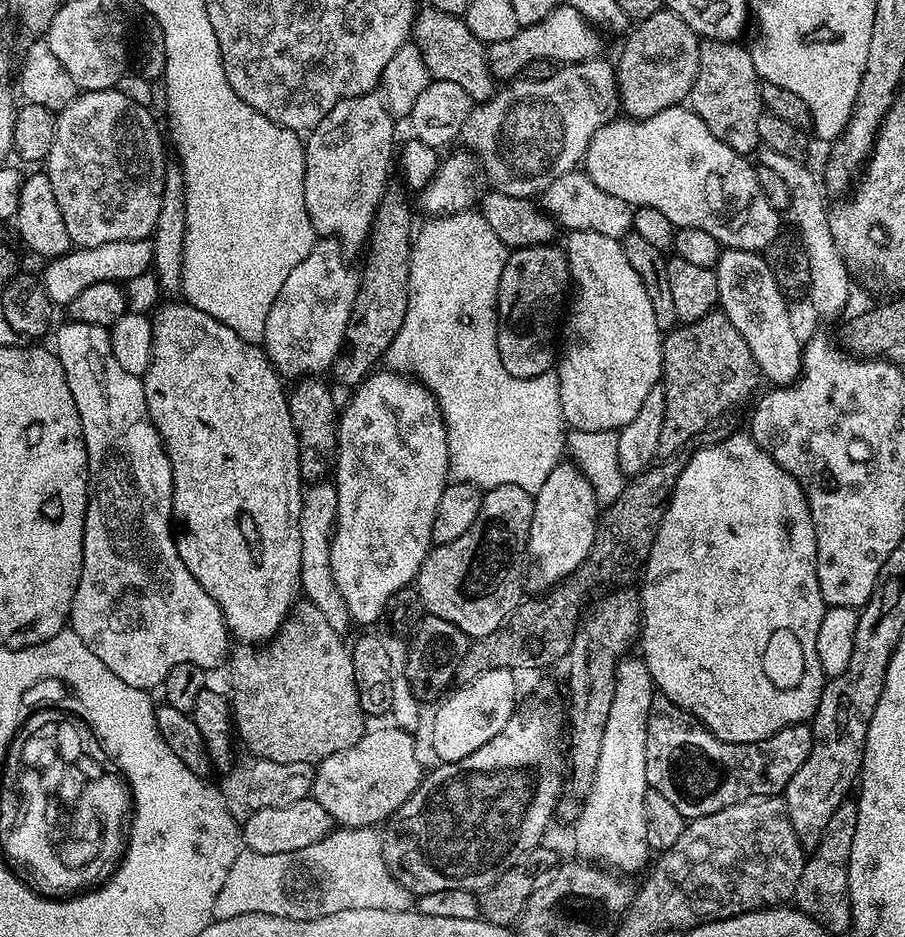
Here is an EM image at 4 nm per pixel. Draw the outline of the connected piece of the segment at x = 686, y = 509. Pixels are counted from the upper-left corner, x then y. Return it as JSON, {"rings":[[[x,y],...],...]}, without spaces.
{"rings":[[[738,430],[730,438],[726,438],[717,444],[711,444],[705,448],[695,449],[689,455],[686,466],[682,470],[682,474],[676,480],[675,486],[672,488],[672,495],[666,501],[668,509],[663,512],[658,520],[658,527],[654,533],[654,539],[650,544],[648,553],[648,562],[642,572],[642,581],[644,585],[638,588],[640,597],[640,635],[638,648],[641,648],[642,658],[646,662],[646,666],[652,675],[653,685],[658,689],[659,695],[665,696],[668,700],[673,700],[679,708],[685,708],[691,716],[696,716],[703,722],[708,729],[718,738],[722,738],[726,742],[734,742],[735,744],[749,744],[750,742],[758,742],[770,738],[778,730],[782,730],[791,724],[803,724],[811,721],[816,714],[816,707],[820,701],[820,695],[824,693],[826,677],[822,670],[822,662],[818,662],[818,650],[816,649],[816,639],[818,638],[818,626],[822,622],[826,605],[822,598],[822,590],[818,590],[818,574],[816,573],[816,534],[818,531],[817,521],[814,519],[814,513],[810,507],[810,501],[799,480],[795,480],[784,467],[782,467],[769,452],[759,448],[756,441],[752,439],[747,431]]]}

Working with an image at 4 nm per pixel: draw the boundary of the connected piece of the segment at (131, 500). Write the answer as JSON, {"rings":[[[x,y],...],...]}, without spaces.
{"rings":[[[69,319],[67,323],[62,325],[60,329],[58,329],[59,327],[55,329],[57,332],[54,351],[57,358],[62,362],[62,370],[66,374],[70,394],[74,394],[74,402],[82,422],[90,481],[88,509],[84,515],[82,578],[78,582],[78,590],[72,599],[70,628],[71,631],[78,634],[78,638],[82,638],[82,642],[86,642],[86,646],[90,646],[90,650],[94,650],[94,654],[98,654],[98,658],[102,658],[102,662],[106,662],[106,666],[110,666],[110,670],[114,670],[114,674],[118,674],[118,678],[122,678],[122,682],[130,682],[130,686],[145,690],[159,689],[163,685],[166,674],[170,674],[170,670],[182,662],[190,662],[205,670],[218,667],[223,660],[225,663],[230,652],[230,643],[228,644],[230,633],[227,626],[224,625],[222,610],[216,605],[214,598],[210,598],[210,594],[206,594],[206,590],[202,590],[202,586],[194,578],[194,574],[190,574],[190,570],[186,570],[186,566],[176,549],[172,518],[172,467],[164,444],[161,442],[159,434],[156,433],[155,426],[152,425],[152,419],[148,417],[143,379],[130,374],[127,370],[122,370],[122,366],[118,366],[118,358],[112,356],[112,347],[108,337],[109,329],[105,325],[91,324],[74,319]]]}

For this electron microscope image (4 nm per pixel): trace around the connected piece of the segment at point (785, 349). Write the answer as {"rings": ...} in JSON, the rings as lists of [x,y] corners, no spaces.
{"rings":[[[738,248],[723,249],[714,265],[714,271],[718,278],[719,309],[750,347],[761,375],[767,381],[769,379],[770,384],[774,386],[784,387],[792,384],[800,376],[804,344],[794,328],[786,306],[787,299],[781,293],[767,259],[761,253],[742,251]]]}

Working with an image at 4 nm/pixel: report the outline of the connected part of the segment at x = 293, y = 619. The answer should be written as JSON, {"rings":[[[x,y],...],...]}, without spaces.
{"rings":[[[304,598],[297,599],[271,640],[259,646],[241,643],[236,647],[230,652],[230,703],[239,743],[241,740],[253,752],[253,757],[270,762],[306,762],[315,766],[330,754],[346,751],[364,737],[366,713],[354,682],[352,653],[318,605]]]}

